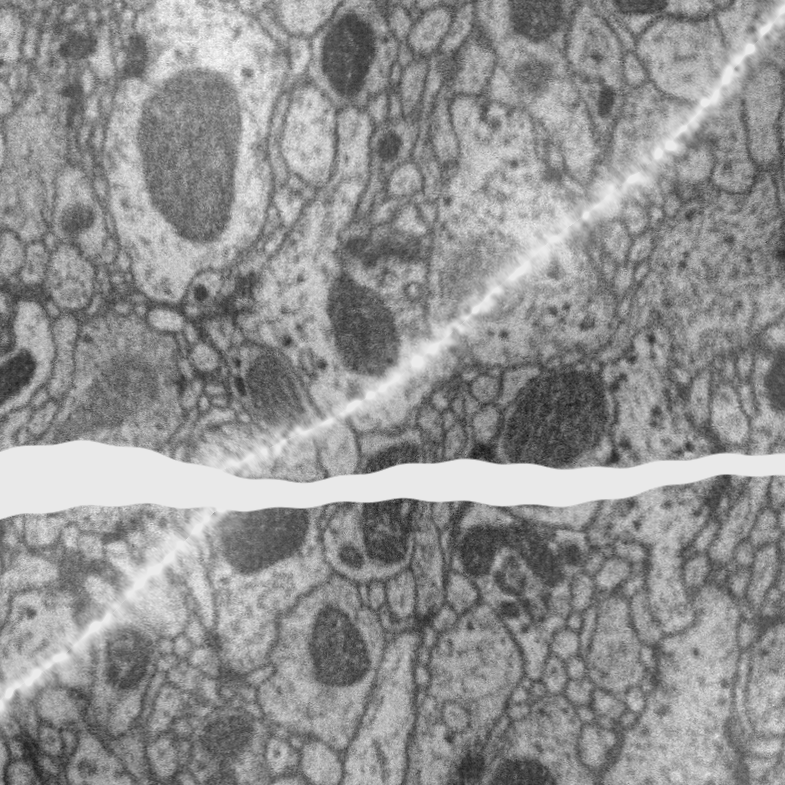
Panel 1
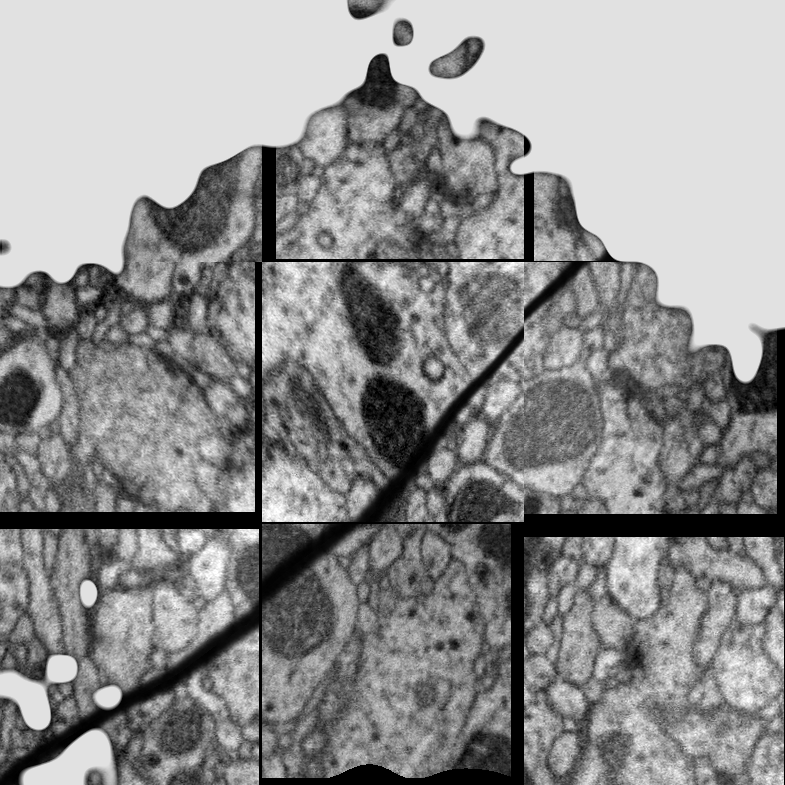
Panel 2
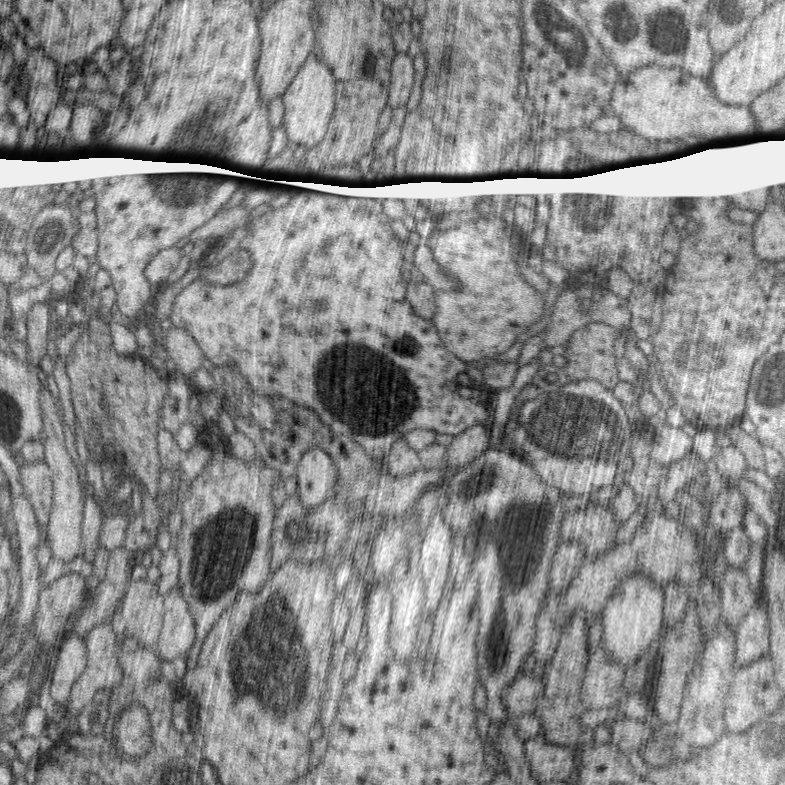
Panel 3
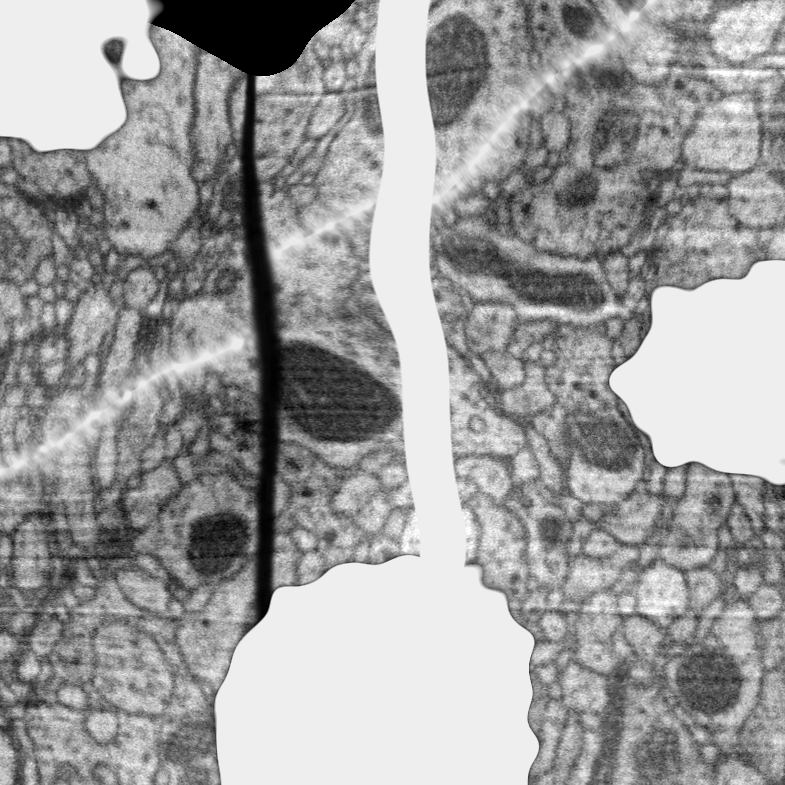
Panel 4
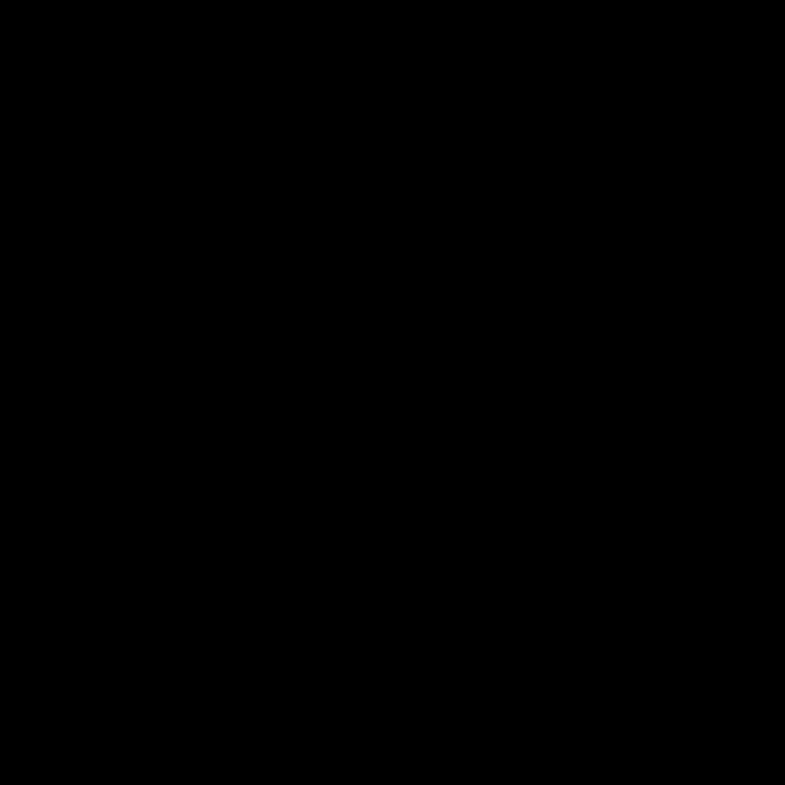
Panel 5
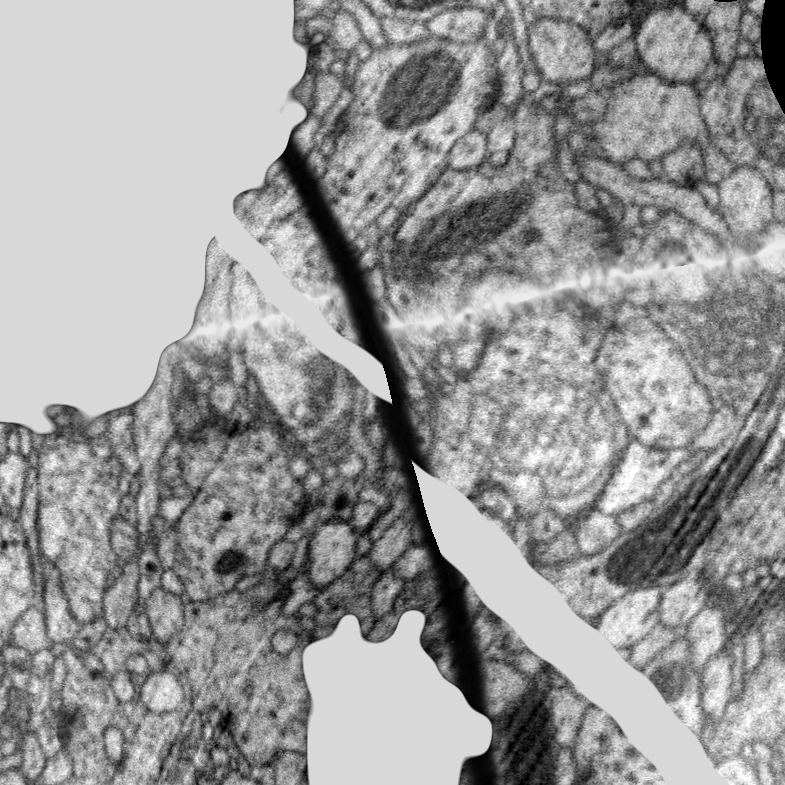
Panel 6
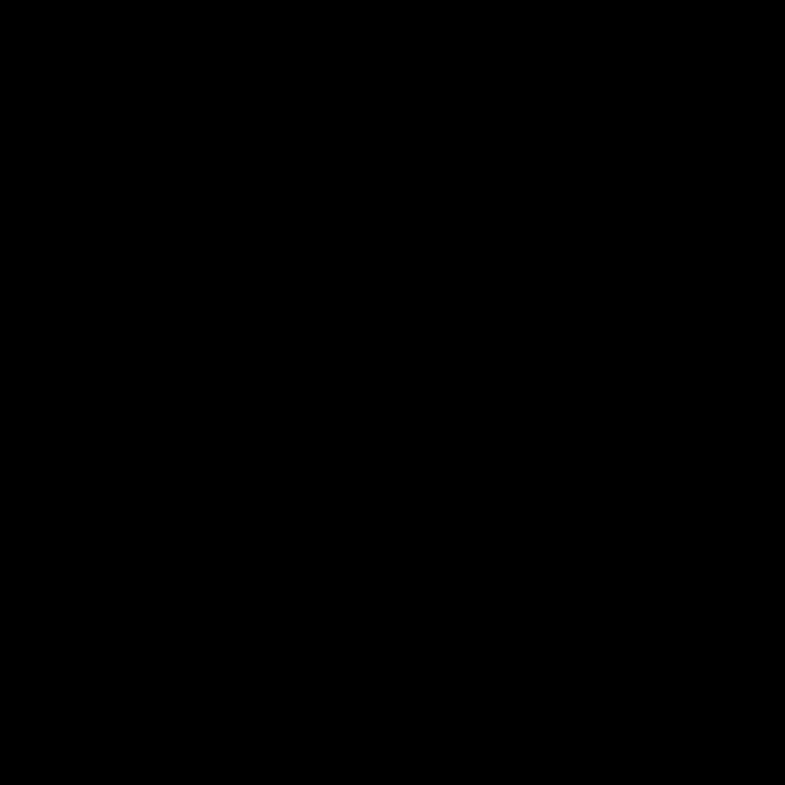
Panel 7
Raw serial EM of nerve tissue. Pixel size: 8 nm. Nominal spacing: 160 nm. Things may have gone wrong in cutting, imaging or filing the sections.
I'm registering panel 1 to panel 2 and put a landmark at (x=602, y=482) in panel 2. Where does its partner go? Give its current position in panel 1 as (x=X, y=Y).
(x=629, y=519)

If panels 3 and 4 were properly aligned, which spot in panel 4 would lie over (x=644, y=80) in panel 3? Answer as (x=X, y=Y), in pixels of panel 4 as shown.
(x=660, y=31)

